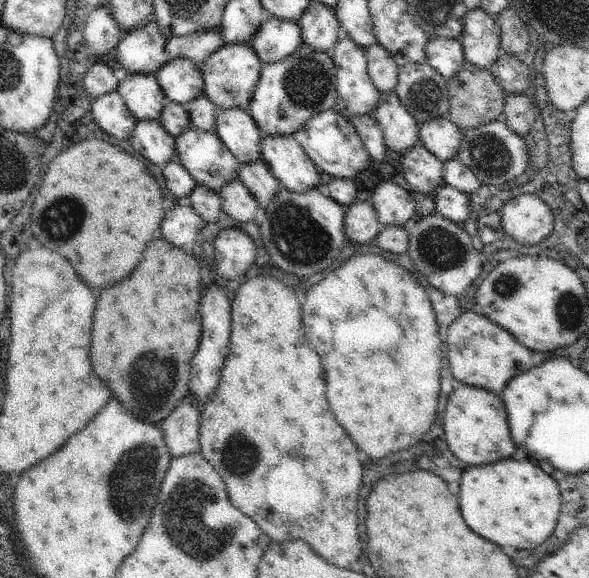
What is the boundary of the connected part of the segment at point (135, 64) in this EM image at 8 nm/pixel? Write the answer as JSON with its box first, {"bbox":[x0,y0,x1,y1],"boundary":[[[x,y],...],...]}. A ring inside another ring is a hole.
{"bbox":[116,20,168,74],"boundary":[[[150,20],[144,26],[138,26],[134,30],[125,33],[116,48],[116,60],[118,64],[128,72],[128,74],[154,74],[158,72],[158,68],[162,68],[168,62],[166,54],[166,43],[168,38],[164,38],[164,34],[158,28],[156,20]]]}

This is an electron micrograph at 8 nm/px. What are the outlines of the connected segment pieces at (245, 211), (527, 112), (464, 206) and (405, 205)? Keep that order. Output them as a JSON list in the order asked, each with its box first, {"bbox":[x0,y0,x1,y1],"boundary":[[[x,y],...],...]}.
[{"bbox":[220,179,260,222],"boundary":[[[234,179],[220,192],[222,210],[236,222],[250,222],[260,206],[256,196],[242,180]]]},{"bbox":[501,92,538,137],"boundary":[[[526,92],[508,94],[501,118],[512,132],[529,137],[532,129],[536,126],[538,112],[534,110],[534,104]]]},{"bbox":[432,182,471,225],"boundary":[[[442,182],[434,188],[432,198],[435,212],[456,224],[464,225],[471,214],[469,195],[456,190],[453,186]]]},{"bbox":[369,182,415,226],"boundary":[[[380,182],[369,199],[382,225],[405,226],[413,222],[415,200],[403,183]]]}]

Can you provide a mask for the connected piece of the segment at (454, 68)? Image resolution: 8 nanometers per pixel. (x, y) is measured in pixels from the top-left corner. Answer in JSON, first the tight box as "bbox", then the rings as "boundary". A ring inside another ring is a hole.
{"bbox":[424,37,464,80],"boundary":[[[429,37],[424,52],[426,52],[425,62],[447,80],[452,79],[464,66],[463,46],[459,39]]]}

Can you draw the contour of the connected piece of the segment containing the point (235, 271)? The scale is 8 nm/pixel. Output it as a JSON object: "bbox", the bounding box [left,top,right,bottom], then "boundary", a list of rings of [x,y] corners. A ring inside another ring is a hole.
{"bbox":[210,228,257,280],"boundary":[[[224,228],[210,243],[215,249],[216,274],[234,280],[256,262],[257,246],[242,228]]]}

